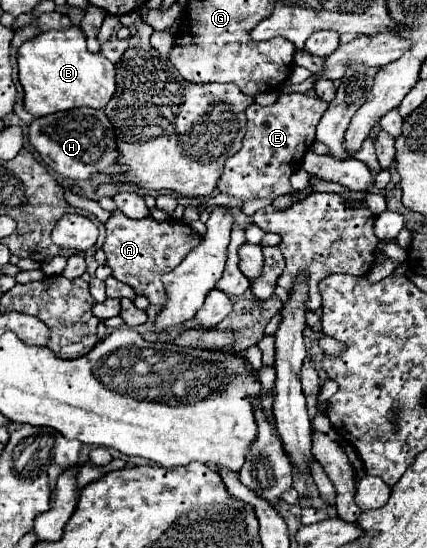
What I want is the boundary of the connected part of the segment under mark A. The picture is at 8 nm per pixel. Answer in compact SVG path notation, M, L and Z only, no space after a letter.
M114 210L106 226L106 242L102 246L106 254L106 264L112 268L112 276L128 286L134 288L136 294L146 296L150 304L164 304L162 302L162 274L172 272L188 252L192 252L202 238L194 234L188 224L168 220L156 222L154 218L128 218L120 210Z

